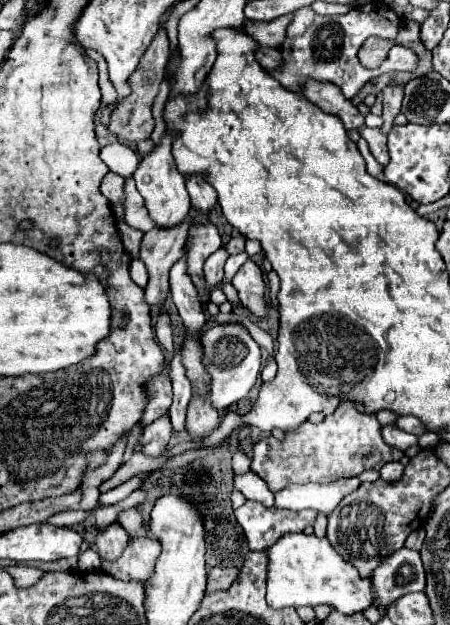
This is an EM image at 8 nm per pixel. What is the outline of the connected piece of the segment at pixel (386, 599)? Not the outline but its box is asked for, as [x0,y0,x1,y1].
[372,548,426,608]

